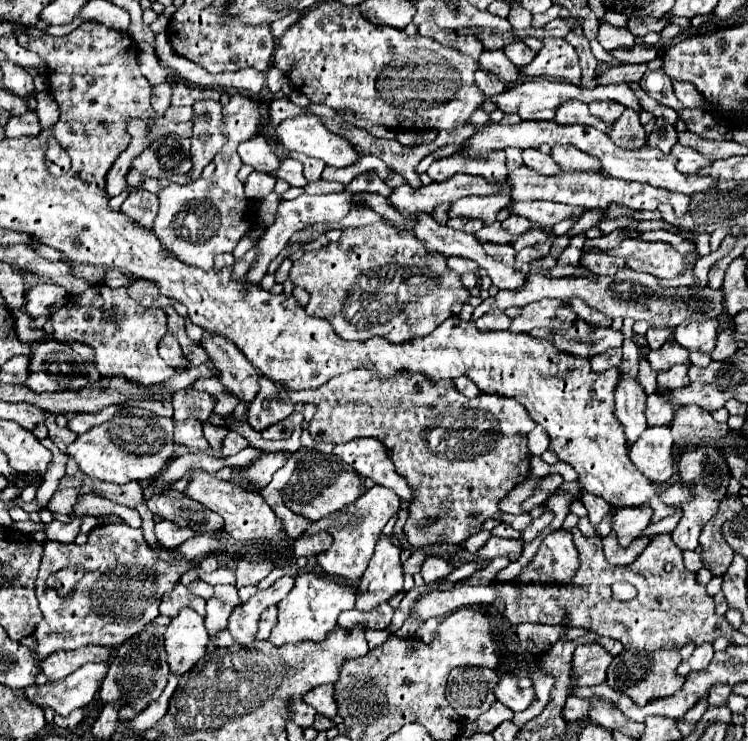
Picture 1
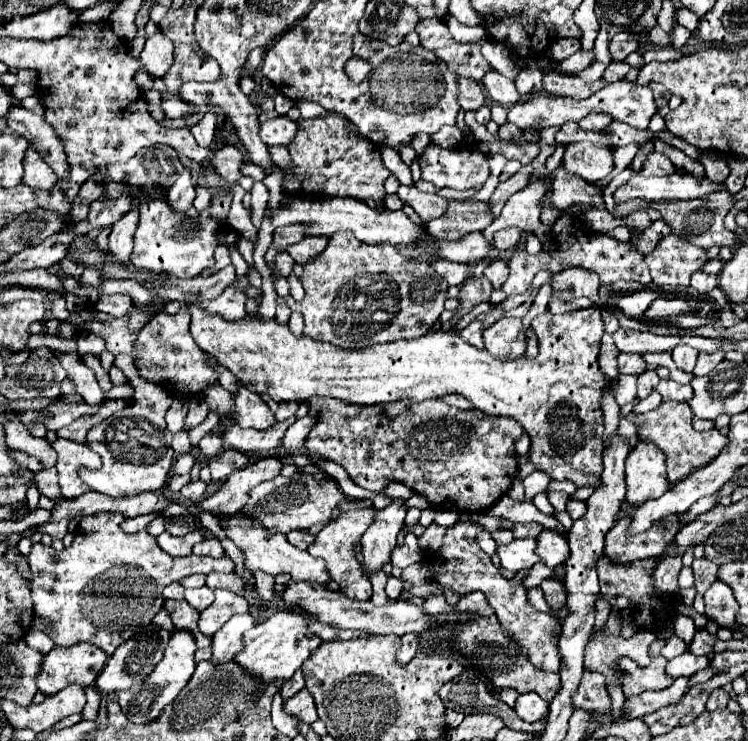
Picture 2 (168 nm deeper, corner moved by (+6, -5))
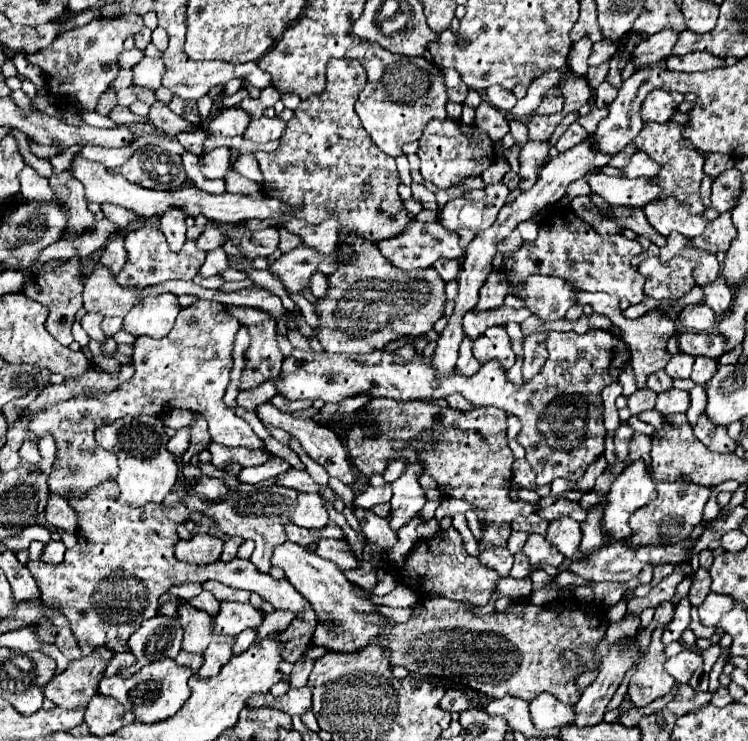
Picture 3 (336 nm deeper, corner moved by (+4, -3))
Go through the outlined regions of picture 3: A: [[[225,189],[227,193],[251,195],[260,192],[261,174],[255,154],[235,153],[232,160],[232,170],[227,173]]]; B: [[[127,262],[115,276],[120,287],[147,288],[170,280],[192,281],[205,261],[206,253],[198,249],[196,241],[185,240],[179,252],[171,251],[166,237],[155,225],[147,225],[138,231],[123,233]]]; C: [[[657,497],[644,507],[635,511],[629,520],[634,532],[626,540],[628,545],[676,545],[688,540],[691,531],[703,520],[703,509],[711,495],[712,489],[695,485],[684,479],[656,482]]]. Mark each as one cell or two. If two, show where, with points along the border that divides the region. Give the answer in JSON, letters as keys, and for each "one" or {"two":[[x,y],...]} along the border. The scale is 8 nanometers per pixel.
{"A":{"two":[[232,170],[243,174],[259,184]]},"B":"one","C":"one"}

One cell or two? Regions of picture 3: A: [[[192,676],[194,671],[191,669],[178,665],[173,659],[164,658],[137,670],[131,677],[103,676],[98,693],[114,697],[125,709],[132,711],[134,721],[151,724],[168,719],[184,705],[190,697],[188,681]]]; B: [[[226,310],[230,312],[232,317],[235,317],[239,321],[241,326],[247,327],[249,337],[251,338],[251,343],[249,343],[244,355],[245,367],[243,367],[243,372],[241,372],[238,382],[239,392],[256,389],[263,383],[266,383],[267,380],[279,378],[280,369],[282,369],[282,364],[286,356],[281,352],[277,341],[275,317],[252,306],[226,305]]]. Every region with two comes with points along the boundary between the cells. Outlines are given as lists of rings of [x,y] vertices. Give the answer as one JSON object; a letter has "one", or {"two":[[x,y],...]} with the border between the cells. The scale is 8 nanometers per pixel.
{"A":"one","B":"one"}

